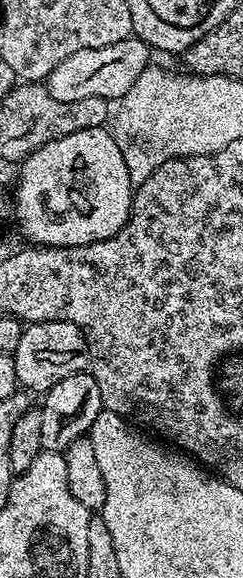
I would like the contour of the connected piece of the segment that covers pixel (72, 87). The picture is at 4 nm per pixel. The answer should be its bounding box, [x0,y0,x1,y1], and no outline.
[43,37,151,102]

